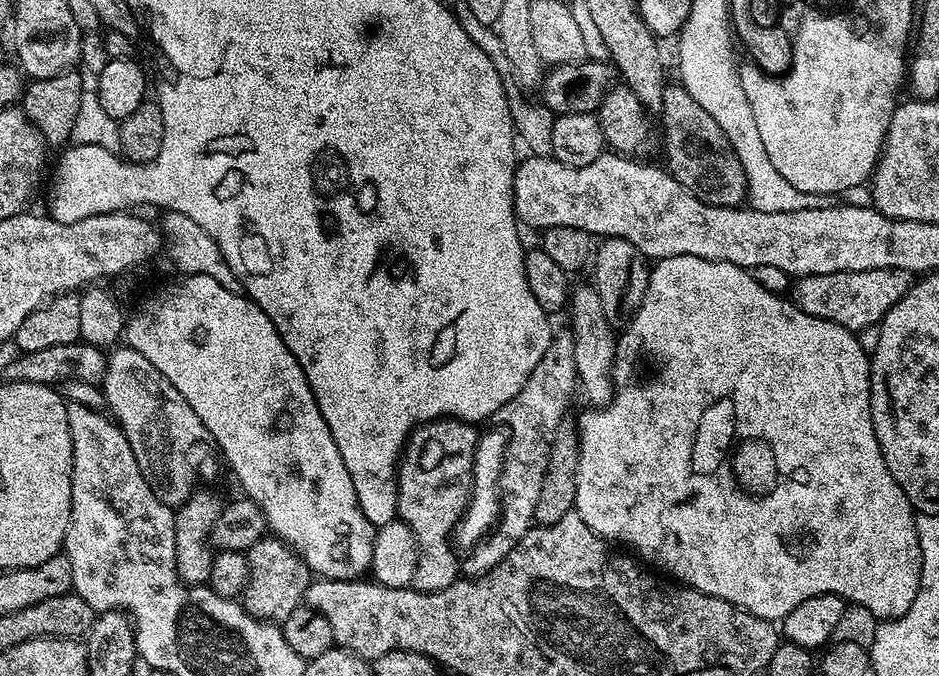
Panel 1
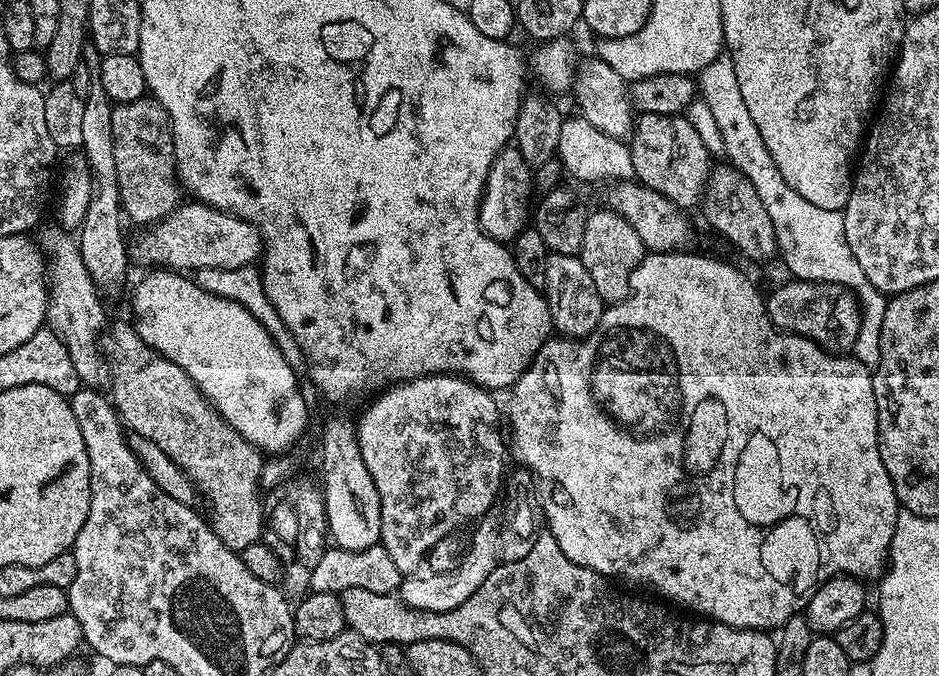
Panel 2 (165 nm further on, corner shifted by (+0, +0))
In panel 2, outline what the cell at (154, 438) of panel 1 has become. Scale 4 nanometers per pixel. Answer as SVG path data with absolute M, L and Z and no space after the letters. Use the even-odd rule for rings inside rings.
M59 226L43 228L39 229L41 232L40 236L38 235L38 244L48 255L46 280L50 287L46 324L64 340L64 345L74 362L74 370L78 370L81 385L92 386L100 376L100 368L102 372L102 348L98 341L101 339L105 324L104 308L100 305L98 296L100 294L86 270L86 262L82 262L79 243L73 237L71 240L68 237L71 235Z

